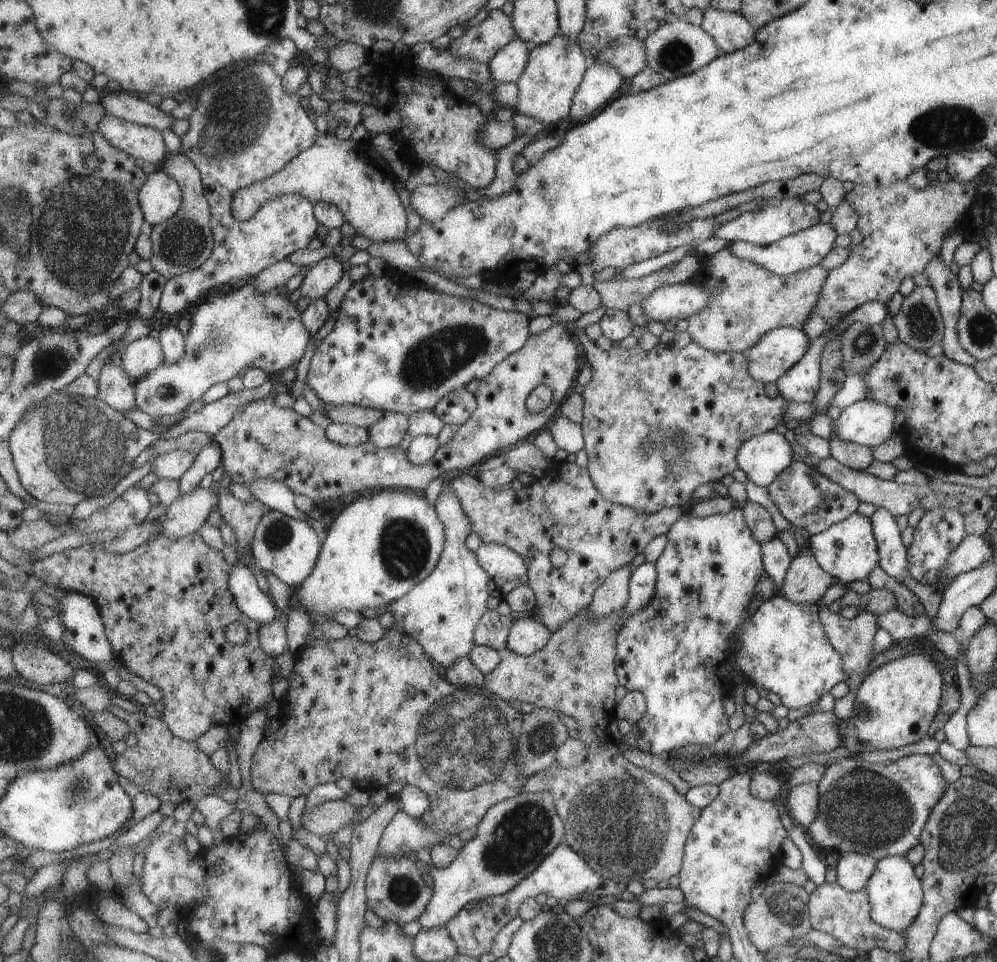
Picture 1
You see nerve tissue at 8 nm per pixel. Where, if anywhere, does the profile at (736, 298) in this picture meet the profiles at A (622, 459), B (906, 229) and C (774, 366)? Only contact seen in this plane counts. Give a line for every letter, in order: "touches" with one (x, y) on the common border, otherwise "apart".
A: touches (715, 351)
B: touches (816, 301)
C: touches (765, 333)

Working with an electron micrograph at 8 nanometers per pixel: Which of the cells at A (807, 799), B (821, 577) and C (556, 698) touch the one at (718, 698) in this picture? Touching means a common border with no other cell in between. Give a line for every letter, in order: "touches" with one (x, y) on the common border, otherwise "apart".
A: apart
B: touches (794, 602)
C: touches (616, 656)

